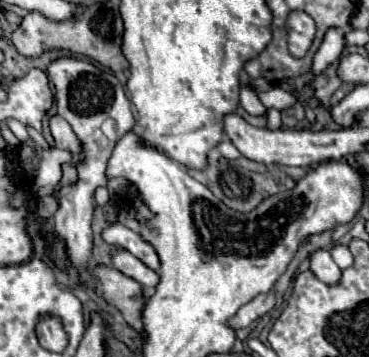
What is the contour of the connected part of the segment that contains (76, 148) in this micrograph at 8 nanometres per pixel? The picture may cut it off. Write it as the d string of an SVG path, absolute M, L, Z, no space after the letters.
M59 115L51 117L51 135L53 135L59 149L67 149L75 155L83 153L83 145L79 141L79 137L75 135L71 125L63 117L59 117Z

